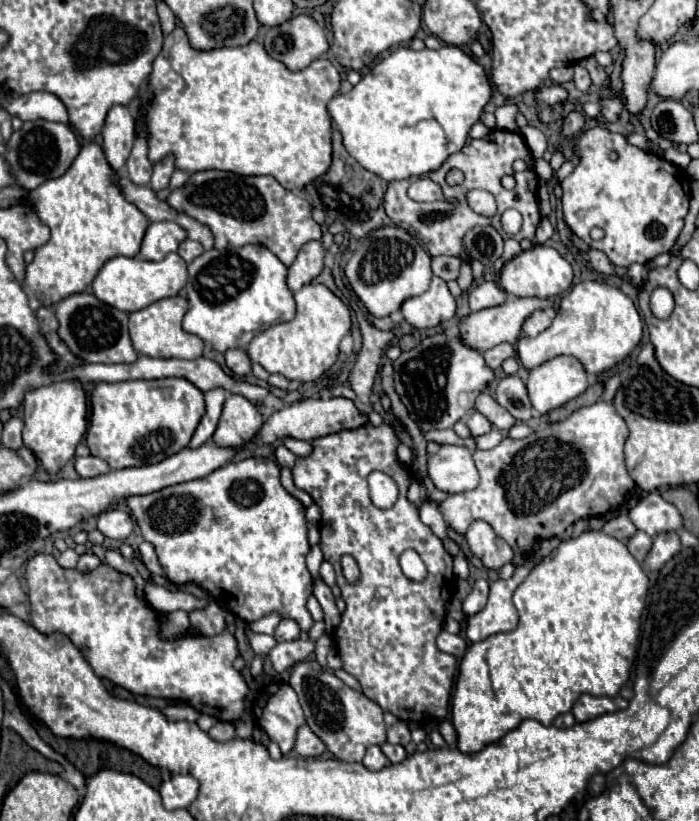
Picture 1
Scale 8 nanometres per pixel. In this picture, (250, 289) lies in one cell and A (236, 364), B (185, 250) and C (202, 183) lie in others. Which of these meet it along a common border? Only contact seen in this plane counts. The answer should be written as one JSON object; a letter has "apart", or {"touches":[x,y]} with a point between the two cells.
{"A":{"touches":[235,348]},"B":{"touches":[196,257]},"C":{"touches":[254,243]}}

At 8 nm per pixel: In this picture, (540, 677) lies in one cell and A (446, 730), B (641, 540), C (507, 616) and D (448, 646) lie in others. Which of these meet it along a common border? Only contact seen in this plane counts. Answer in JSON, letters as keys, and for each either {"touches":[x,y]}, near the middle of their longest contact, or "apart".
{"A":{"touches":[455,731]},"B":{"touches":[631,553]},"C":{"touches":[515,609]},"D":{"touches":[465,652]}}

